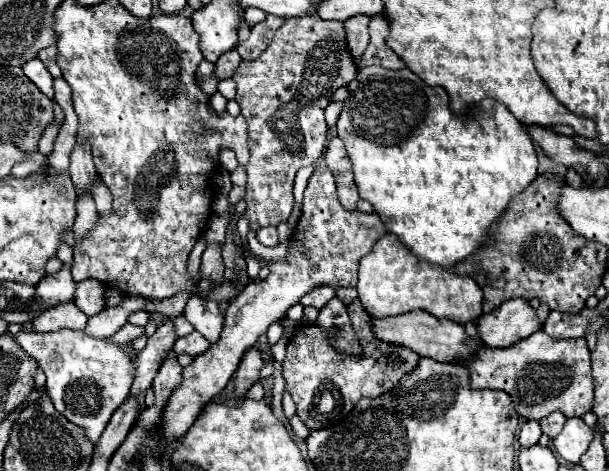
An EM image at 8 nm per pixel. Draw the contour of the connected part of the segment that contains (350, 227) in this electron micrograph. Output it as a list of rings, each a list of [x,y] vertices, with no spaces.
[[[318,164],[304,192],[302,216],[290,236],[290,254],[284,262],[270,262],[270,274],[264,280],[248,284],[234,300],[230,300],[220,340],[184,368],[182,382],[164,406],[164,436],[168,436],[168,444],[176,442],[186,434],[186,430],[198,418],[202,406],[226,388],[244,352],[260,340],[260,336],[268,330],[270,324],[280,322],[286,310],[298,304],[304,294],[318,286],[354,288],[360,258],[366,256],[384,234],[386,226],[382,224],[378,214],[364,214],[358,210],[348,212],[346,208],[340,208],[334,176],[326,168],[326,164]]]

